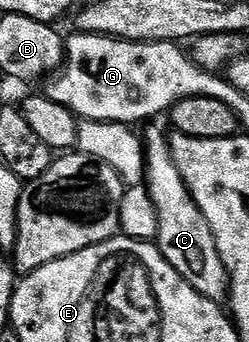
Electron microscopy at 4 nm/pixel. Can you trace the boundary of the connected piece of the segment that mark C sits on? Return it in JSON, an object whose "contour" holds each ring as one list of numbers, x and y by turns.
{"contour":[[159,129,145,133,145,152,147,154,147,175,145,184,159,213,159,230,155,241,161,255,201,295,222,302,228,296,227,272,225,271,213,231,205,215,197,207,193,195,187,190,187,184,181,179,181,171,171,158,171,146,168,134]]}

